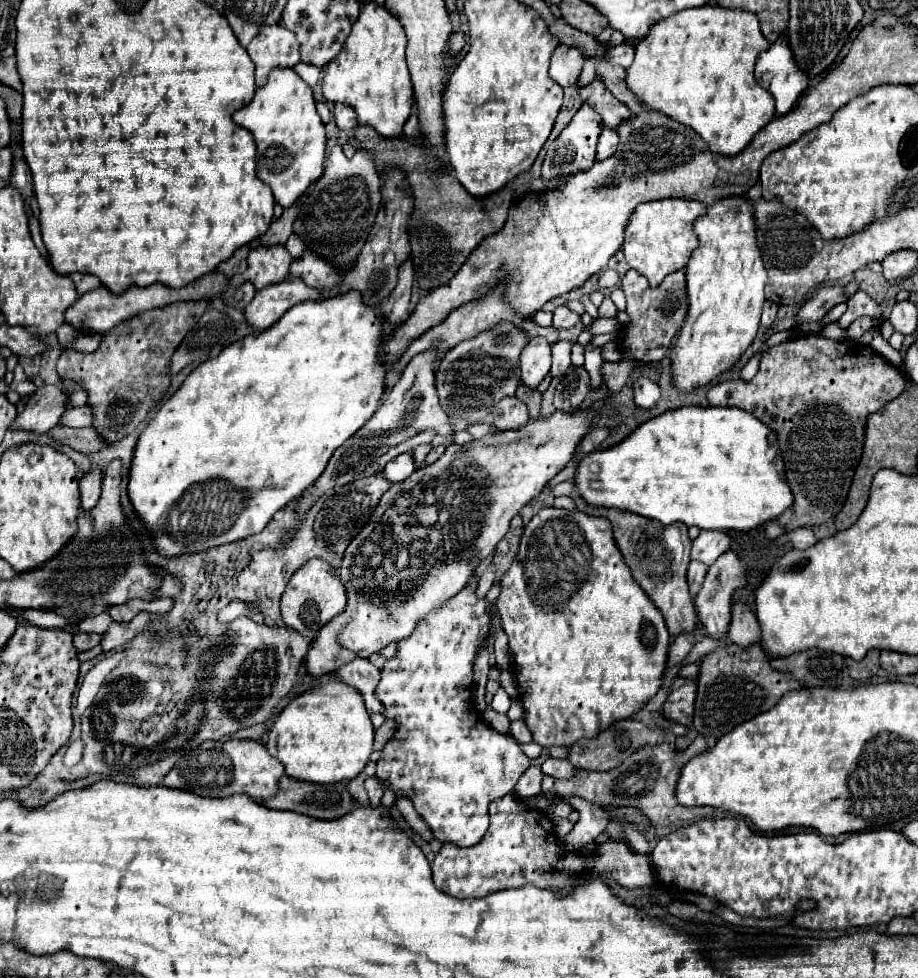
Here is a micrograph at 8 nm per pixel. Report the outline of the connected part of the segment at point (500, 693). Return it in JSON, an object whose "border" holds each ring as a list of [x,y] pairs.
{"border":[[[499,688],[499,690],[497,690],[497,694],[493,696],[491,708],[493,708],[495,712],[499,712],[499,714],[507,714],[509,706],[511,706],[511,698],[505,694],[505,690],[503,690],[503,688]]]}

